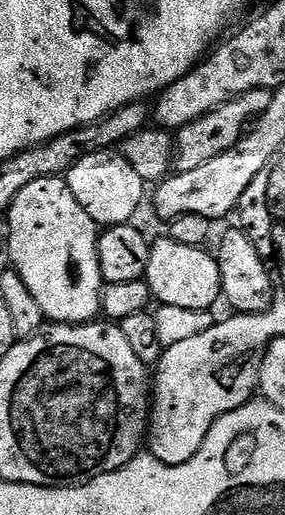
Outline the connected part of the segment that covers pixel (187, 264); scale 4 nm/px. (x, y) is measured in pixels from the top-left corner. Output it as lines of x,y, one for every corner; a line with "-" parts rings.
169,237
154,240
151,243
149,253
149,265
147,266
146,280
151,290
154,302
159,305
177,305
177,309
197,309
198,311
211,311
215,302
220,302
223,286
221,285
221,273
219,261
210,250
193,245
180,245

